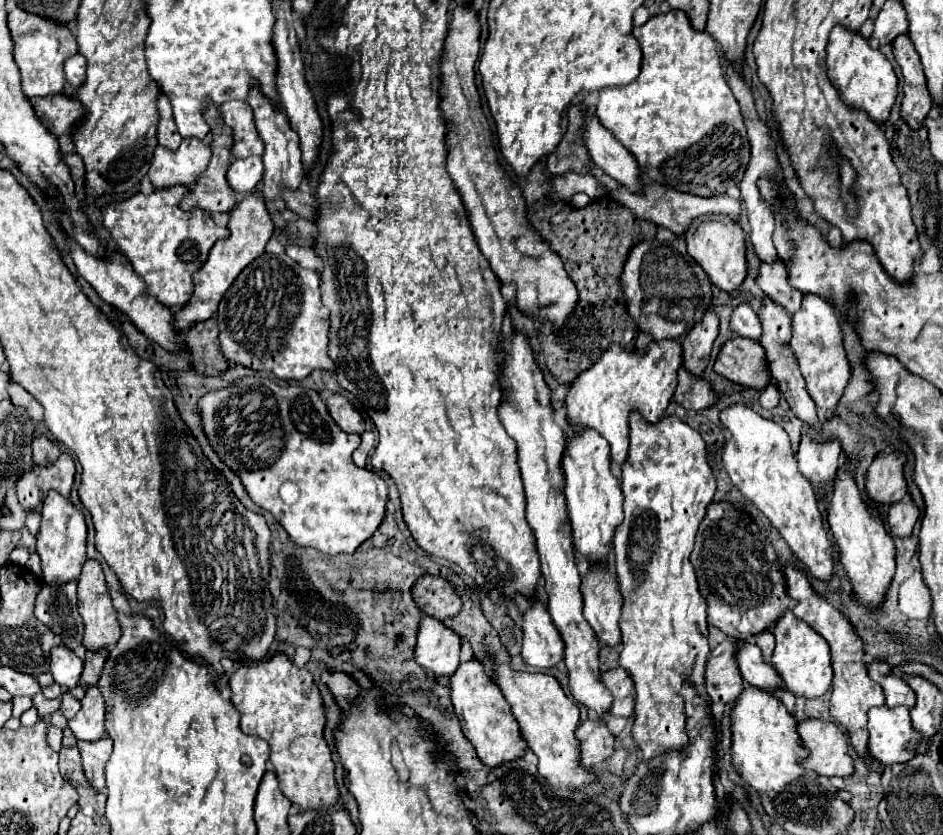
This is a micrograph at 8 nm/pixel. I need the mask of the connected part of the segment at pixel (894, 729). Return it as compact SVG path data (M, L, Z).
M878 706L868 712L870 754L884 766L908 762L916 756L922 734L912 726L908 706Z

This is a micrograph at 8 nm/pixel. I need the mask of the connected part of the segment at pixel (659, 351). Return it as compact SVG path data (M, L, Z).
M652 340L644 352L638 350L626 350L620 344L612 344L608 346L608 350L598 358L598 362L594 366L590 366L588 370L584 370L574 382L572 382L572 390L566 398L566 416L568 422L584 426L584 428L592 428L596 430L600 436L604 436L610 444L610 456L612 456L612 464L614 466L622 466L626 460L626 452L628 452L628 416L632 410L638 410L646 420L656 422L662 414L664 408L670 404L676 384L678 384L678 368L682 366L682 344L680 340Z

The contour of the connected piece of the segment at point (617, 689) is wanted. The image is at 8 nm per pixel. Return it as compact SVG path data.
M612 668L602 674L604 684L614 696L614 704L610 708L610 714L614 716L632 716L634 714L634 700L636 700L636 690L630 674L624 668Z

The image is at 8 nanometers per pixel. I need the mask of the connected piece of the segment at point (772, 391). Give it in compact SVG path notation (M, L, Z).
M776 384L766 386L766 388L762 390L762 394L760 394L760 406L772 410L772 408L778 406L778 402L780 402L780 390L778 390L778 386L776 386Z

